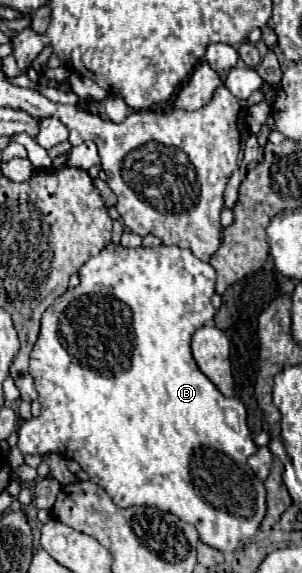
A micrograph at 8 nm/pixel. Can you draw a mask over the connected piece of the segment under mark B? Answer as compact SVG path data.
M110 243L96 257L90 257L88 263L84 263L80 269L80 285L76 289L68 289L62 297L58 297L42 317L40 337L30 353L30 375L34 377L34 385L38 391L40 417L28 419L20 427L18 449L24 457L36 453L40 455L58 453L64 459L68 459L70 455L90 475L90 481L100 485L118 507L144 505L144 507L158 507L160 511L170 511L172 515L178 515L178 519L194 525L202 543L222 553L228 553L228 551L238 551L248 539L252 539L258 533L260 523L266 517L266 489L264 483L260 483L260 479L248 467L248 457L254 455L258 447L252 441L250 429L246 425L244 403L238 397L224 397L214 387L214 383L198 369L190 353L190 339L194 331L206 325L216 313L210 303L210 297L214 295L214 281L216 281L216 271L210 267L210 263L202 263L188 249L180 249L176 245L172 247L158 245L152 249L144 247L124 249L122 245Z

